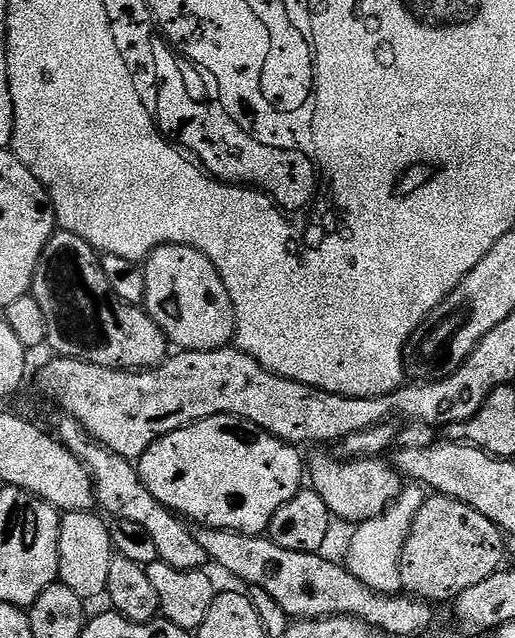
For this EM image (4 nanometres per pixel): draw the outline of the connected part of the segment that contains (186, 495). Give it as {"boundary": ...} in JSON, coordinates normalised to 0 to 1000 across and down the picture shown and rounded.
{"boundary":[[[414,650],[402,657],[390,657],[379,663],[367,663],[361,669],[342,672],[334,679],[326,679],[318,685],[311,685],[301,694],[287,702],[276,718],[266,721],[268,745],[276,749],[274,762],[291,774],[307,788],[315,788],[340,807],[355,815],[367,817],[371,821],[386,826],[417,826],[419,829],[443,829],[458,835],[474,835],[476,839],[509,839],[522,834],[528,810],[536,810],[536,804],[551,792],[559,792],[559,785],[567,785],[567,779],[575,779],[581,770],[590,763],[590,719],[586,726],[586,713],[577,699],[538,688],[528,679],[520,679],[513,672],[505,672],[485,657],[468,657],[464,650]]]}

